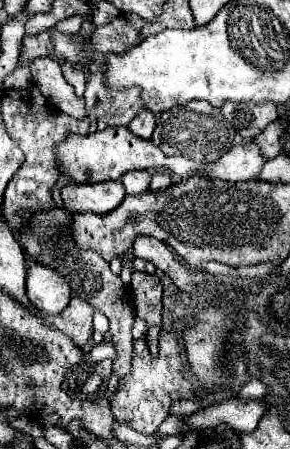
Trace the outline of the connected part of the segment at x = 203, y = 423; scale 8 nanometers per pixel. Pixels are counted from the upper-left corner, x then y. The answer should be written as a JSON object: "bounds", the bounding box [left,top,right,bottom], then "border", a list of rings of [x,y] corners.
{"bounds":[188,399,264,433],"border":[[[228,399],[224,403],[212,405],[212,407],[204,407],[202,411],[192,413],[188,419],[188,427],[192,429],[214,429],[220,423],[230,425],[234,431],[244,433],[244,431],[252,431],[256,427],[256,423],[260,421],[260,417],[264,415],[264,401],[238,401],[238,399]]]}

